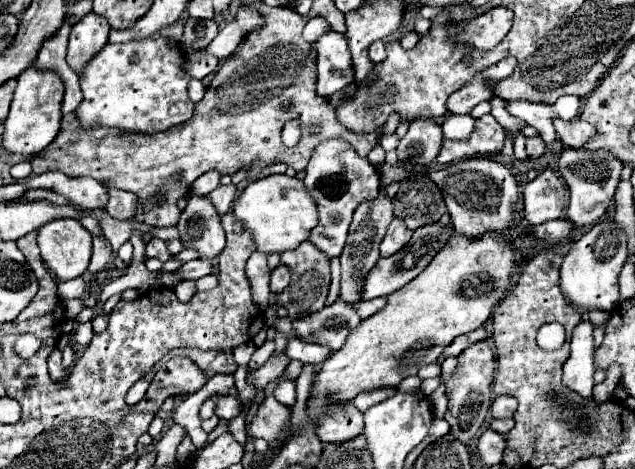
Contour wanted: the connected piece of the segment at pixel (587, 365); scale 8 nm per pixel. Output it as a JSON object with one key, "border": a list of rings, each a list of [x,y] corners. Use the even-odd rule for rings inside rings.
{"border":[[[582,320],[572,332],[572,354],[564,364],[562,384],[582,398],[592,400],[594,388],[594,346],[592,346],[592,324]]]}

